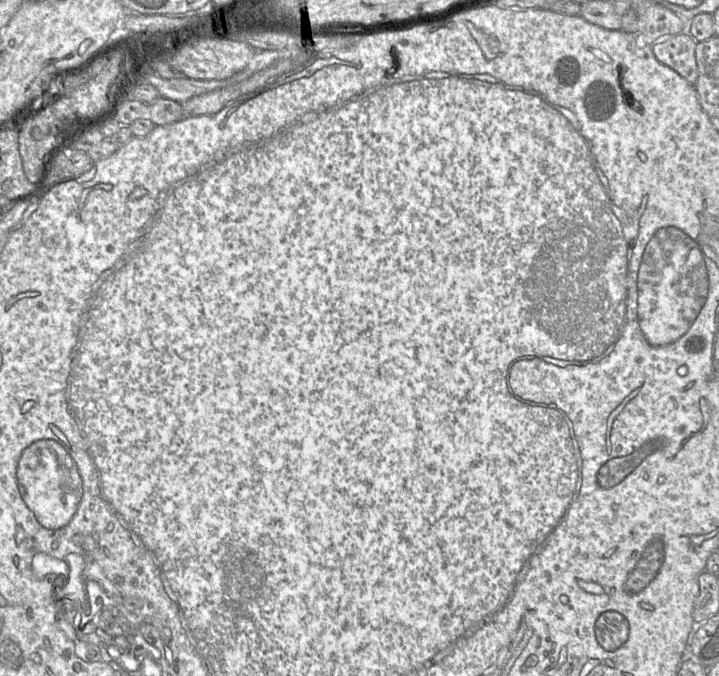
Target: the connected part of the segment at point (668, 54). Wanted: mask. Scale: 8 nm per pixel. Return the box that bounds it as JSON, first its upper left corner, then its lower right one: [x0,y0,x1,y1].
[651,32,698,86]

